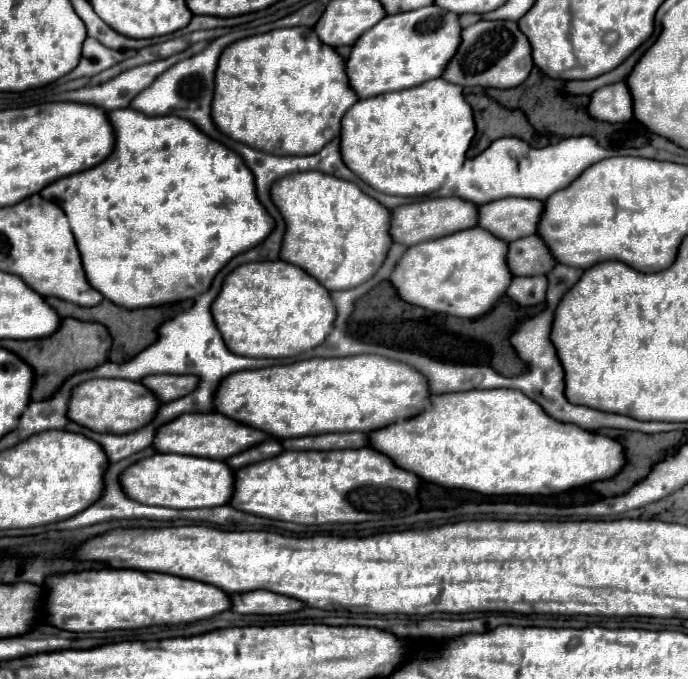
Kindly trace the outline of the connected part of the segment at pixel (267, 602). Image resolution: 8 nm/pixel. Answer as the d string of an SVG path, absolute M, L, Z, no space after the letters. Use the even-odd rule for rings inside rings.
M250 591L250 593L234 593L232 599L232 611L236 613L256 613L256 615L278 615L278 613L290 613L300 611L306 607L306 603L284 597L272 591Z

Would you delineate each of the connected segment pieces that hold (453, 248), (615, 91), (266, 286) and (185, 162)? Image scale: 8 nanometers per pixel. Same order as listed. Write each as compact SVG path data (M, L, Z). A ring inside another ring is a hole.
M476 227L440 237L434 241L424 241L408 247L392 269L390 283L396 287L400 299L406 303L424 307L436 313L448 313L454 317L478 317L484 315L498 297L504 295L512 273L506 265L508 243L480 231Z
M624 81L596 89L586 107L588 115L606 123L624 123L632 119L632 97Z
M284 261L244 263L236 267L234 271L230 271L210 311L214 317L216 329L220 331L226 347L232 353L244 355L244 357L272 357L272 359L294 357L300 351L308 351L320 345L326 339L328 329L332 329L334 317L336 317L336 309L332 305L328 291L316 279L312 279L306 271Z
M132 107L106 113L114 127L114 151L92 169L58 179L40 195L60 205L72 227L84 273L106 299L136 309L194 299L204 293L214 275L238 253L256 247L274 223L256 199L254 179L240 155L214 143L186 119L176 115L140 115Z

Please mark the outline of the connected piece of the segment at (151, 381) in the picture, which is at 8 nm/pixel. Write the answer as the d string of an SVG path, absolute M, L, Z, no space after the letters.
M148 375L148 379L142 379L140 383L154 391L160 403L168 403L192 393L198 385L198 379L194 375Z

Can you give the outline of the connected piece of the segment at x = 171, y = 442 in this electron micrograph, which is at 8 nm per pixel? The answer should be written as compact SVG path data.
M184 413L174 421L162 425L160 431L156 431L156 443L152 443L152 447L158 453L180 453L180 455L194 455L194 457L224 461L252 445L258 445L266 437L268 437L266 433L252 429L248 425L236 423L220 413Z

